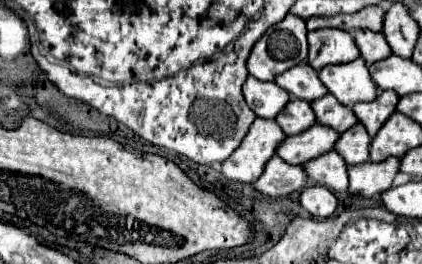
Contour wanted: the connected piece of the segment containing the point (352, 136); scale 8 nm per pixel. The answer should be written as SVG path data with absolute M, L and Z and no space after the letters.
M359 123L351 127L347 133L339 135L339 141L335 141L335 151L343 157L347 165L359 165L369 159L369 143L371 137L367 135L365 127Z

